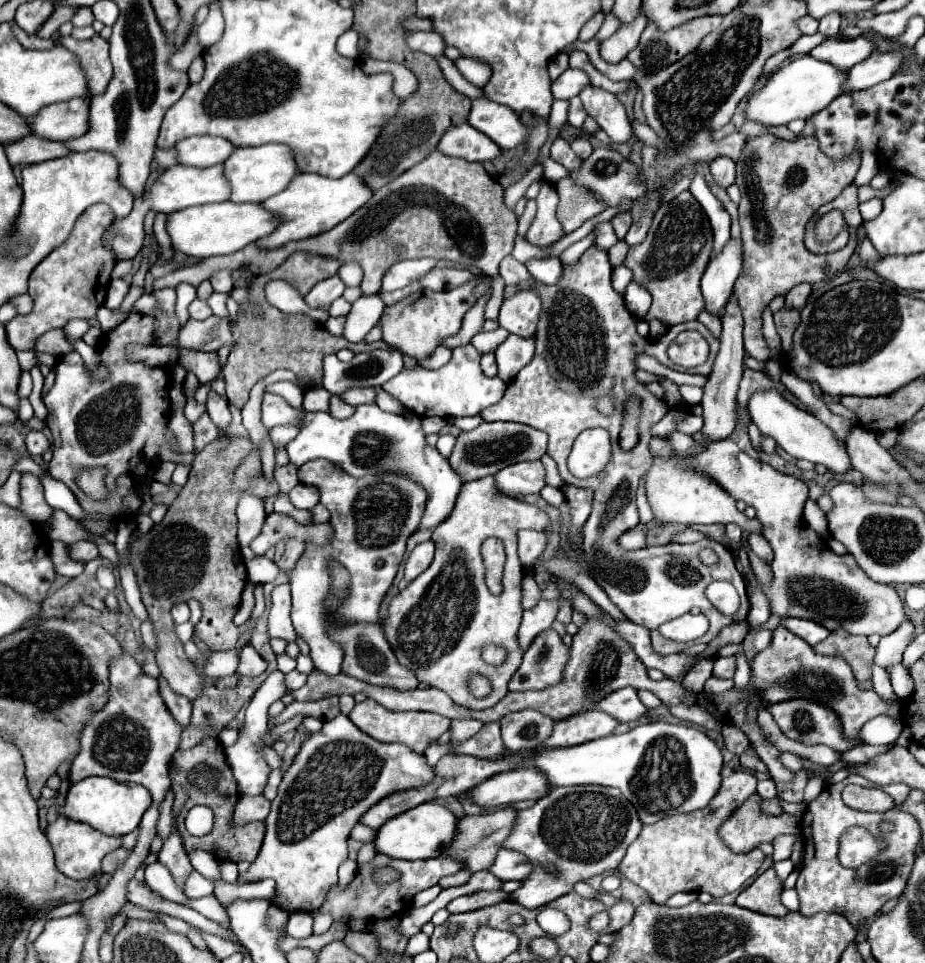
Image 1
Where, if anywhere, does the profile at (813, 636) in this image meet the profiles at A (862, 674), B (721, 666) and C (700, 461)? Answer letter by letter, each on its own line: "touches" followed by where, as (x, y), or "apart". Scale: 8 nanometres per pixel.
A: touches (823, 640)
B: apart
C: touches (809, 620)

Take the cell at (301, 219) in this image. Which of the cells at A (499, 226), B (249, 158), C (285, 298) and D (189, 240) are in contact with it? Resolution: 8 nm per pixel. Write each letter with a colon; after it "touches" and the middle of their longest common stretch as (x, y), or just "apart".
A: touches (313, 235)
B: touches (280, 190)
C: apart
D: touches (273, 216)

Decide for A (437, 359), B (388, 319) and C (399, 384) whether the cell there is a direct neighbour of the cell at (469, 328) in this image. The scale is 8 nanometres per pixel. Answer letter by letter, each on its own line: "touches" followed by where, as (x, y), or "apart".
A: touches (446, 346)
B: touches (461, 323)
C: touches (461, 345)

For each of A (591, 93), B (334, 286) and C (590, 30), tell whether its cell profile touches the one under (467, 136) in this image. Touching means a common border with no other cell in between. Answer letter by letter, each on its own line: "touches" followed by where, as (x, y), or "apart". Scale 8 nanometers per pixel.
A: apart
B: apart
C: apart

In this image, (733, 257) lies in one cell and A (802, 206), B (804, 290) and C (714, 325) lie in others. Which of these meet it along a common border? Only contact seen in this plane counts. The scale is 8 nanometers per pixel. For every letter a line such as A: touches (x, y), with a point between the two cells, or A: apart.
A: touches (742, 254)
B: apart
C: touches (711, 314)

